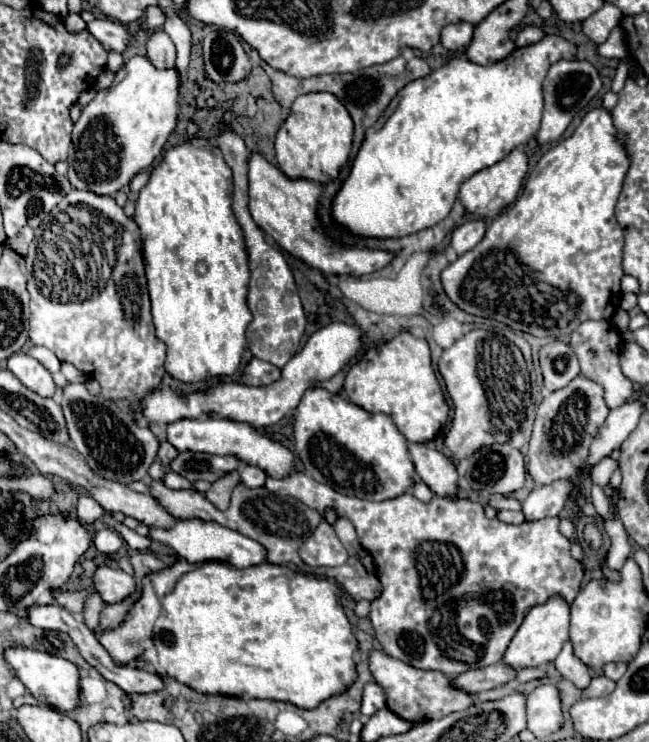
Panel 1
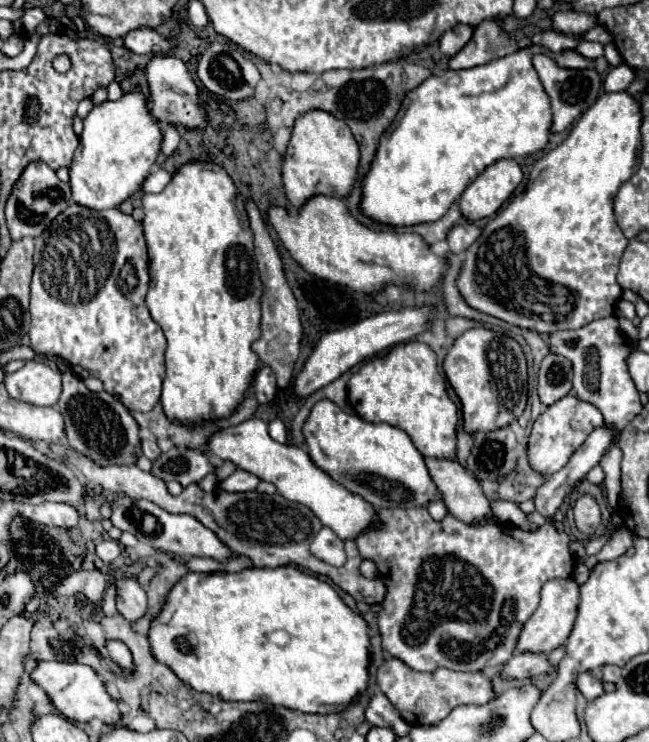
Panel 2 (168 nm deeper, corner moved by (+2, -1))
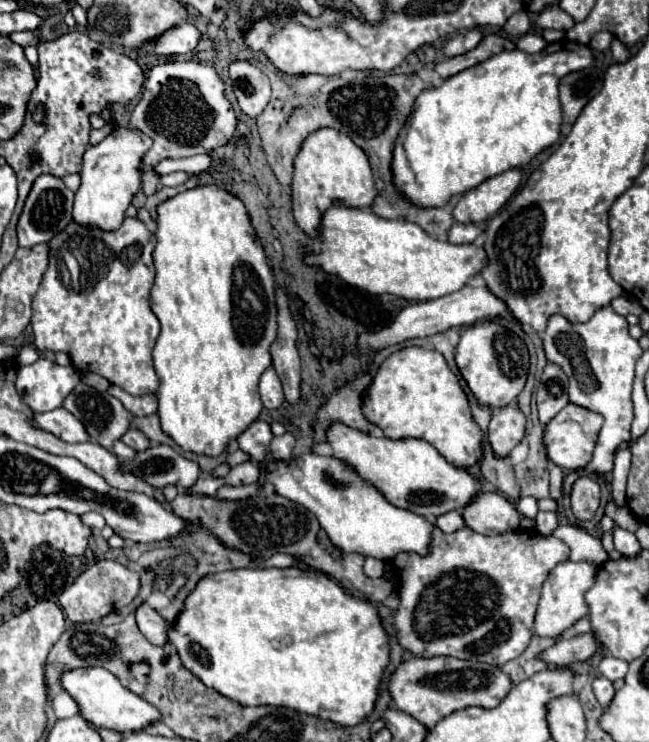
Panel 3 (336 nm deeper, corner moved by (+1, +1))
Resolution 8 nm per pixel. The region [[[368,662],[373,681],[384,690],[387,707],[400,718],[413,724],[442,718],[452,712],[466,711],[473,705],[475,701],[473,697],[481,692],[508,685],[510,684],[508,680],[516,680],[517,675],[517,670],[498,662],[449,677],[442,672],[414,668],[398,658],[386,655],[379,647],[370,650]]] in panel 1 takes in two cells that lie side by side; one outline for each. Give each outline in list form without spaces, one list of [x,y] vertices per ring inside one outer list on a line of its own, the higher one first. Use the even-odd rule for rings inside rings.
[[[379,647],[370,650],[368,662],[373,681],[384,690],[387,707],[413,724],[442,718],[452,712],[466,711],[475,701],[473,696],[451,687],[450,677],[442,672],[414,668],[398,658],[386,655]]]
[[[498,662],[498,664],[467,670],[467,672],[450,677],[450,685],[475,697],[481,692],[510,684],[508,680],[516,680],[516,675],[517,670],[506,667],[503,662]]]

